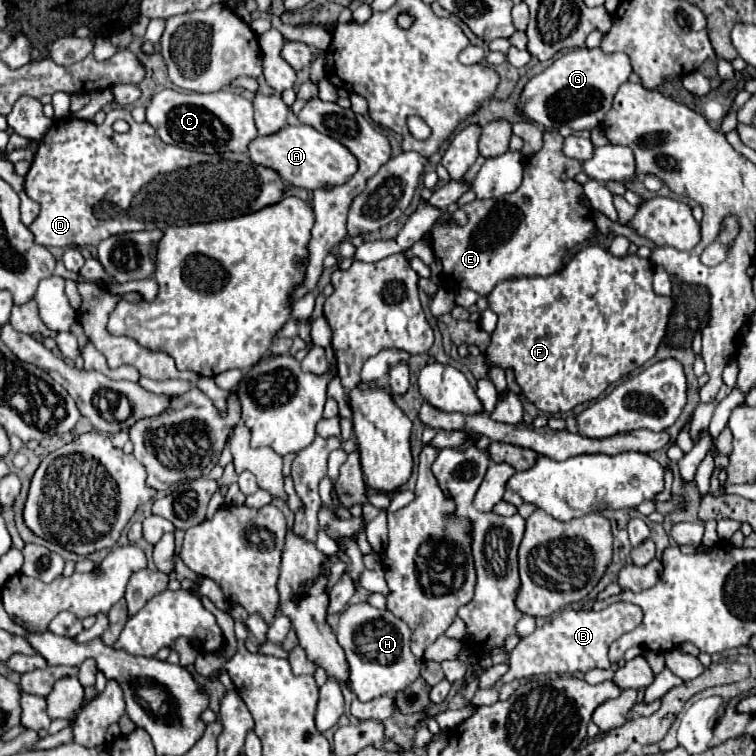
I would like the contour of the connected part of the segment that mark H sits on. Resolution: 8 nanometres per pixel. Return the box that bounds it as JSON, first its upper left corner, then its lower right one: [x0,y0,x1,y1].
[337,602,421,702]

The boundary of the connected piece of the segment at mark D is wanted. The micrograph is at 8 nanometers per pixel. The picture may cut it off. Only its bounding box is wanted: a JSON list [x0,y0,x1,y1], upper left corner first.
[25,108,283,246]

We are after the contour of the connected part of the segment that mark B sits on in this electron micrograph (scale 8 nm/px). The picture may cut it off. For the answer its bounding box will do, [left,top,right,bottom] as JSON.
[499,602,643,684]

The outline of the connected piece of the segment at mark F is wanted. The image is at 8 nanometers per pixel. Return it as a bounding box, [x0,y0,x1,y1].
[487,246,675,414]

